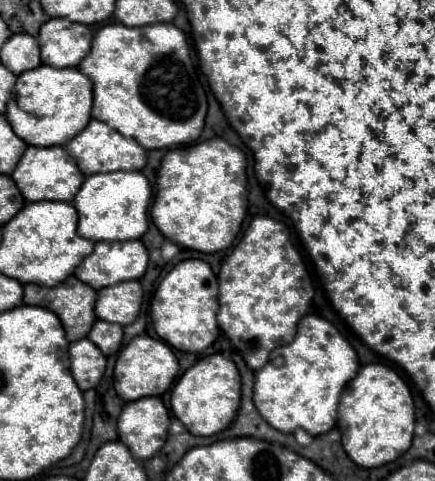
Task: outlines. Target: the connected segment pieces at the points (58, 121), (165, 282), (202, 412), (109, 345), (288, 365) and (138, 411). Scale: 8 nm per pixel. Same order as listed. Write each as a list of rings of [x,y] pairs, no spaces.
[[[39,65],[37,69],[17,75],[15,97],[7,103],[7,121],[13,131],[27,143],[35,147],[51,147],[69,143],[91,119],[93,103],[93,83],[78,68],[58,69],[49,65]]]
[[[187,259],[177,263],[157,285],[151,301],[151,321],[155,333],[177,351],[199,353],[214,343],[219,335],[217,325],[217,277],[211,265],[201,259]]]
[[[225,353],[200,358],[191,369],[187,369],[175,383],[171,393],[171,409],[175,417],[193,435],[209,437],[231,425],[241,401],[241,379],[235,363]]]
[[[97,319],[89,339],[105,353],[105,355],[115,355],[121,347],[121,339],[123,339],[123,327],[119,323],[107,323]]]
[[[305,315],[299,321],[295,339],[283,345],[281,355],[281,367],[267,363],[255,373],[253,401],[257,411],[271,427],[283,433],[293,433],[297,427],[313,437],[331,431],[337,421],[341,391],[357,375],[357,353],[333,323],[317,315]]]
[[[143,397],[127,403],[117,421],[119,441],[141,461],[153,457],[163,447],[167,427],[169,413],[159,397]]]

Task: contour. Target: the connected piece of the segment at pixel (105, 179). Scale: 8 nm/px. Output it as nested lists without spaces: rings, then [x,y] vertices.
[[[113,171],[85,177],[73,205],[79,213],[77,233],[89,241],[127,241],[141,239],[147,231],[147,209],[151,204],[151,185],[141,171]]]

